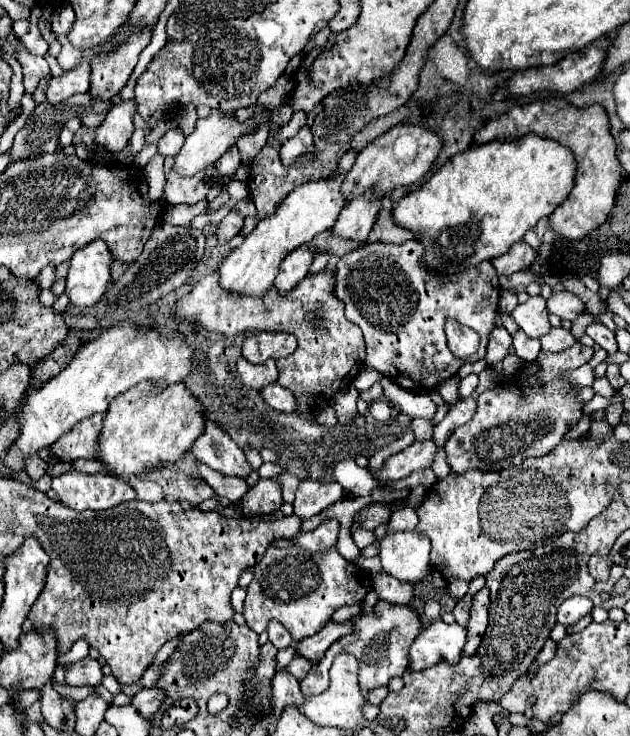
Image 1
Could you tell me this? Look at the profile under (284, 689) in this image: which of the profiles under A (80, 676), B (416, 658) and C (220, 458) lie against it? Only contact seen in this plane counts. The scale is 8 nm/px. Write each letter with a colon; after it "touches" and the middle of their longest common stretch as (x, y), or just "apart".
A: apart
B: apart
C: apart

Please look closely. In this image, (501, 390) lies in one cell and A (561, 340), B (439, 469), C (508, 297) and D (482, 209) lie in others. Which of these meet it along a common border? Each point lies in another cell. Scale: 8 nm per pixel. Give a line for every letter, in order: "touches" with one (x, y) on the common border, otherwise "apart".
A: touches (558, 351)
B: touches (447, 461)
C: apart
D: apart

